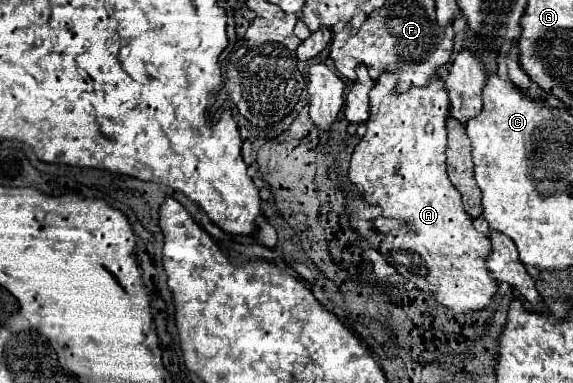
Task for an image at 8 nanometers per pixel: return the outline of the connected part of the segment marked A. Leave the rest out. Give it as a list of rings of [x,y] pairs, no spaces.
[[[383,71],[369,97],[371,115],[367,121],[367,133],[351,155],[347,177],[365,195],[369,203],[379,203],[381,207],[381,215],[375,219],[375,227],[385,233],[385,239],[381,243],[381,255],[405,279],[413,281],[421,291],[433,293],[439,303],[447,305],[455,313],[487,307],[497,291],[497,281],[485,265],[485,257],[491,251],[491,243],[487,235],[473,229],[471,217],[461,205],[461,195],[451,185],[445,171],[445,121],[449,115],[445,79],[437,75],[435,79],[431,79],[431,83],[427,83],[427,87],[411,87],[409,91],[399,93],[395,71]]]

